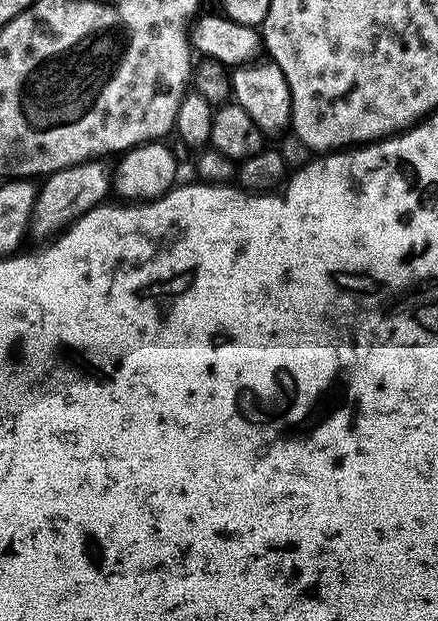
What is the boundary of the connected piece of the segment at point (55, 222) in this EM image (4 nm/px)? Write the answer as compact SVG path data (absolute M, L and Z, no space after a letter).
M102 161L77 163L68 169L54 171L45 176L38 187L38 196L30 214L29 238L50 241L66 230L74 220L86 215L94 207L103 202L106 194L112 191L112 175Z

